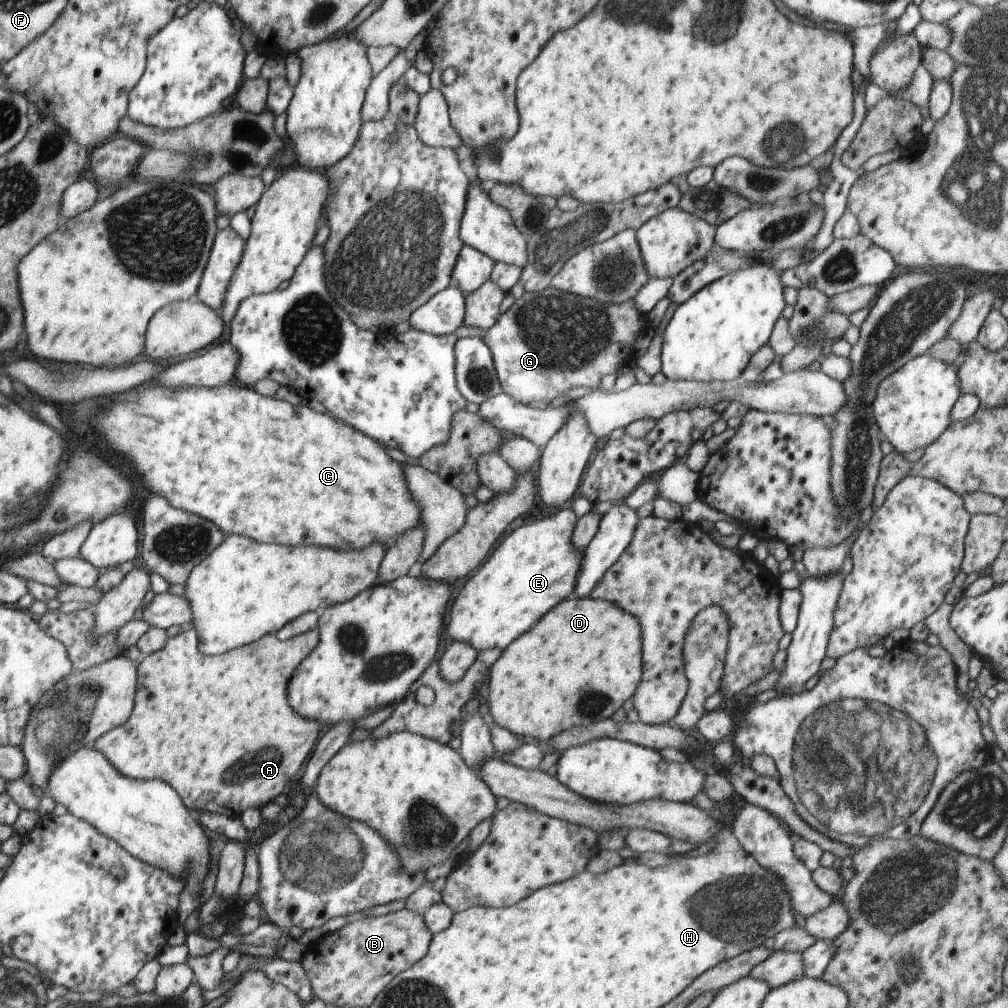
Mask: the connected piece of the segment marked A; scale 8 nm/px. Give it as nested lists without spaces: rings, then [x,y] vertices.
[[[192,626],[181,630],[177,636],[167,640],[162,650],[154,652],[149,656],[142,657],[138,661],[137,666],[137,684],[135,690],[135,698],[133,701],[133,710],[126,725],[117,729],[110,730],[104,734],[98,741],[95,741],[92,748],[96,748],[98,752],[102,752],[109,760],[110,764],[128,778],[148,781],[152,779],[160,779],[172,786],[178,792],[178,795],[185,802],[185,806],[193,810],[206,811],[214,814],[222,814],[231,818],[240,819],[246,810],[259,808],[268,805],[274,798],[286,792],[291,783],[295,782],[300,775],[302,764],[308,760],[316,739],[320,736],[322,726],[316,720],[308,720],[302,718],[300,714],[296,714],[290,704],[288,704],[287,686],[292,674],[296,668],[302,663],[302,660],[314,650],[319,642],[318,628],[308,630],[306,634],[300,634],[286,641],[280,641],[276,634],[271,633],[262,636],[258,641],[234,648],[233,650],[224,652],[220,655],[205,655],[200,649],[200,635]]]

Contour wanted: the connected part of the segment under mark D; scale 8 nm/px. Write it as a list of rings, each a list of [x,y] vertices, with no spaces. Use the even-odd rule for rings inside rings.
[[[570,596],[511,642],[494,662],[486,680],[486,701],[494,723],[519,738],[544,744],[566,728],[610,719],[632,698],[641,676],[638,620],[608,600]]]

